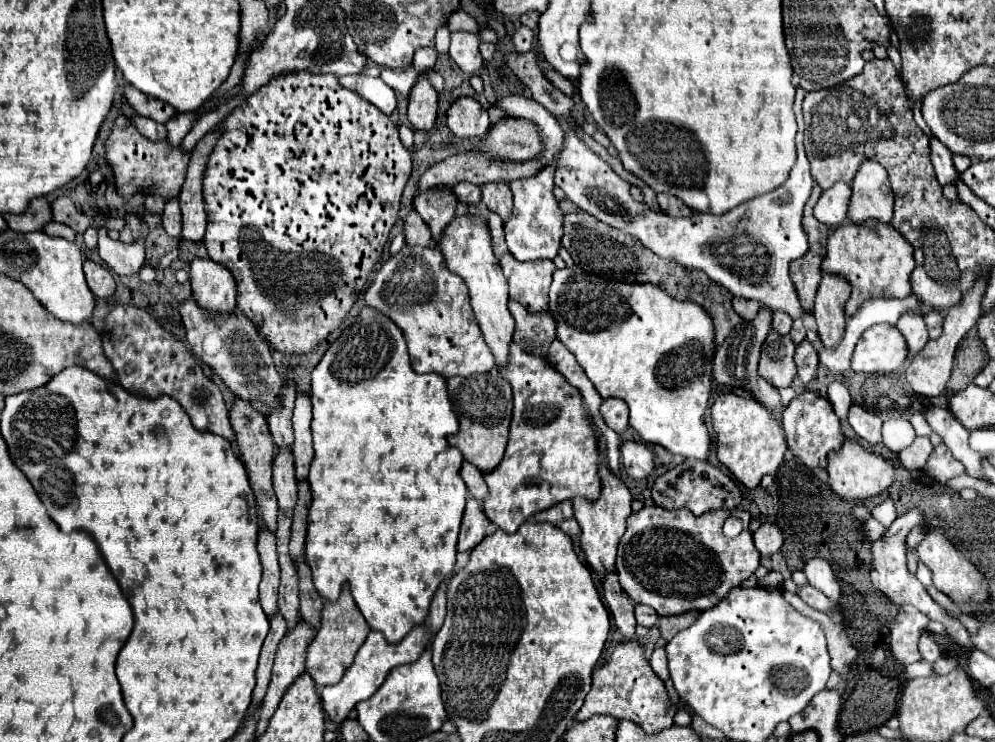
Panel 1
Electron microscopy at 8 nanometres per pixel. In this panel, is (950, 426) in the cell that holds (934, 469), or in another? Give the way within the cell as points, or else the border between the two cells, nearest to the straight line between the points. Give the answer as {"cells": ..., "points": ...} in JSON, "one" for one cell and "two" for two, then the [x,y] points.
{"cells":"two","points":[[944,444],[953,453],[953,456],[957,460],[959,460],[960,463],[964,464],[964,469],[966,470],[966,473]]}

